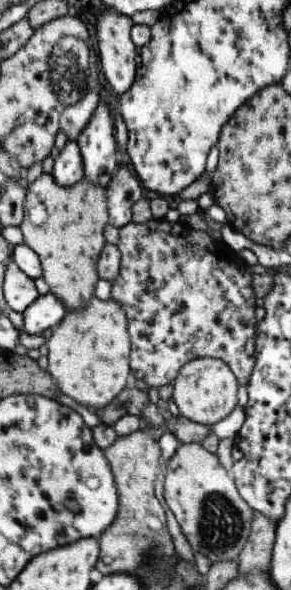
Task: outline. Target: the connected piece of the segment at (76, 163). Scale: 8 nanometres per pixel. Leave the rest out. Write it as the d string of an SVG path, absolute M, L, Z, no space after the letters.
M75 140L67 141L56 157L52 175L56 183L64 187L71 186L85 177L83 159Z

